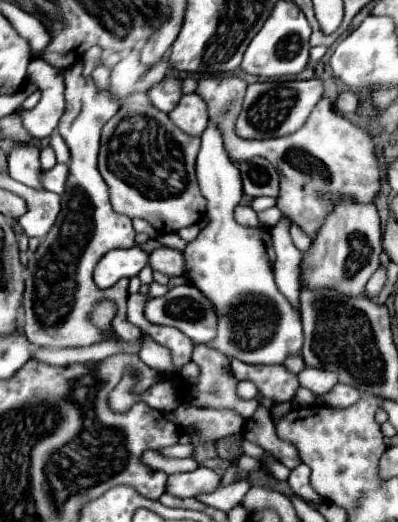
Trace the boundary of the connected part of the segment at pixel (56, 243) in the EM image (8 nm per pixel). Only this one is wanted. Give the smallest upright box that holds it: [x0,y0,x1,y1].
[23,60,141,348]

